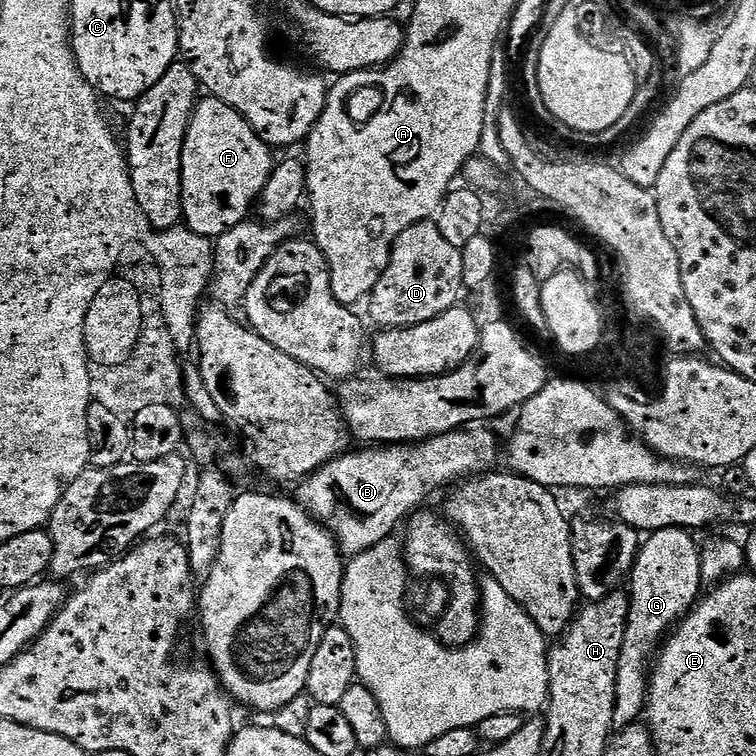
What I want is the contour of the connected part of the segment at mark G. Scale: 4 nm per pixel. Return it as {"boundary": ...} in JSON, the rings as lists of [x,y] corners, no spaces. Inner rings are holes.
{"boundary":[[[667,528],[651,533],[640,545],[640,553],[636,556],[636,564],[632,567],[630,583],[626,588],[629,595],[628,621],[626,622],[626,634],[622,642],[622,654],[618,658],[616,705],[614,706],[614,718],[612,719],[613,725],[617,729],[637,723],[645,715],[648,706],[650,669],[654,663],[654,657],[672,629],[696,607],[701,599],[701,545],[692,536],[695,535],[686,528]]]}

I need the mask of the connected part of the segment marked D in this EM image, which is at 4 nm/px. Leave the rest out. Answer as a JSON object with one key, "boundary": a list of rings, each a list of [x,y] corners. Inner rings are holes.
{"boundary":[[[423,220],[398,234],[398,238],[392,247],[390,262],[378,278],[378,286],[374,286],[372,295],[366,301],[368,312],[372,320],[381,329],[385,328],[409,328],[411,324],[430,322],[430,318],[438,318],[446,310],[457,307],[461,303],[460,292],[465,291],[462,278],[462,254],[460,249],[450,246],[446,238],[442,238],[442,230],[432,220]]]}

